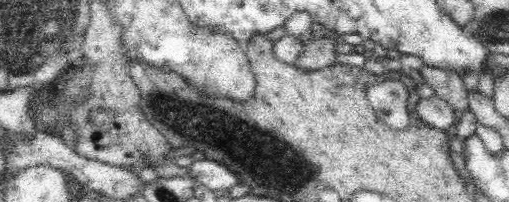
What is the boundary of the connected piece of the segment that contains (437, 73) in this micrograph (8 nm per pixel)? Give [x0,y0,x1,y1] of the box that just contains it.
[419,64,469,113]

